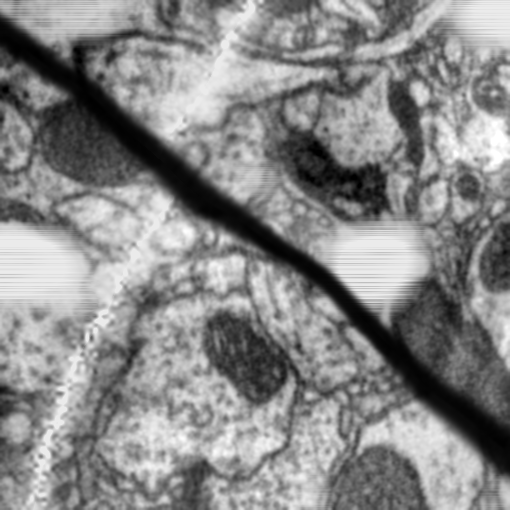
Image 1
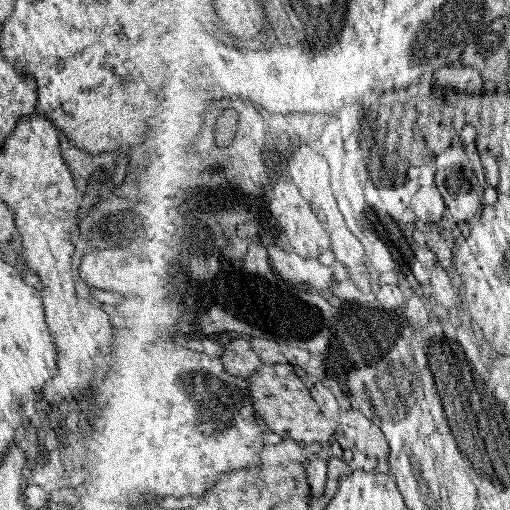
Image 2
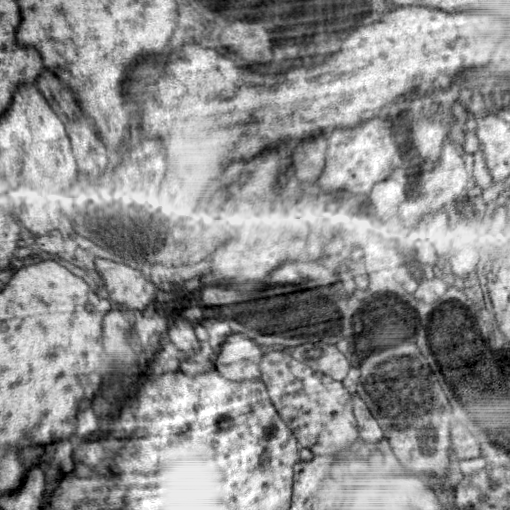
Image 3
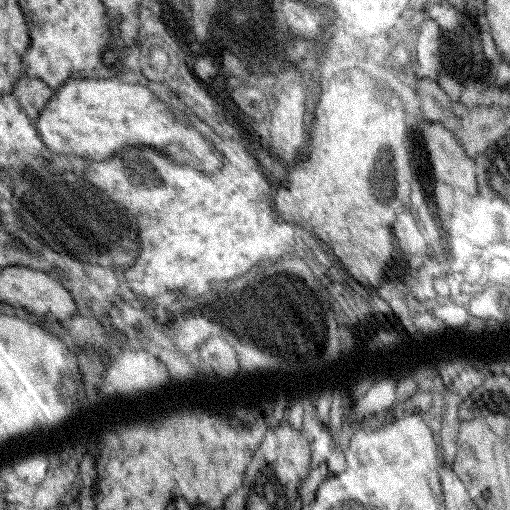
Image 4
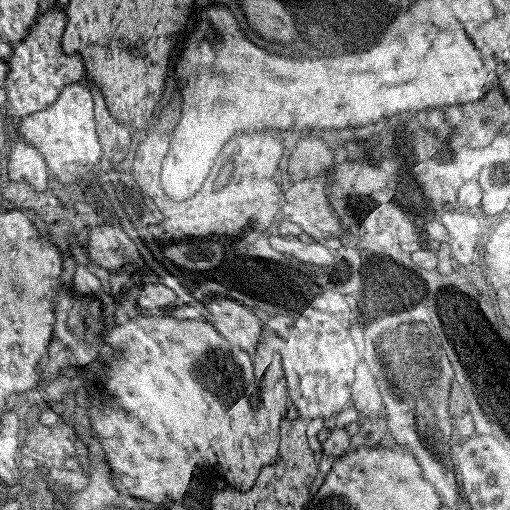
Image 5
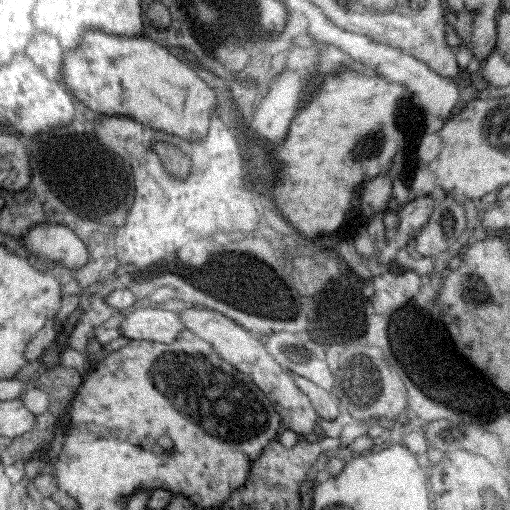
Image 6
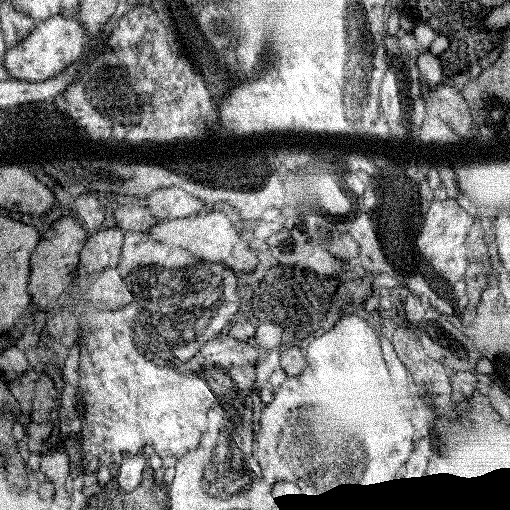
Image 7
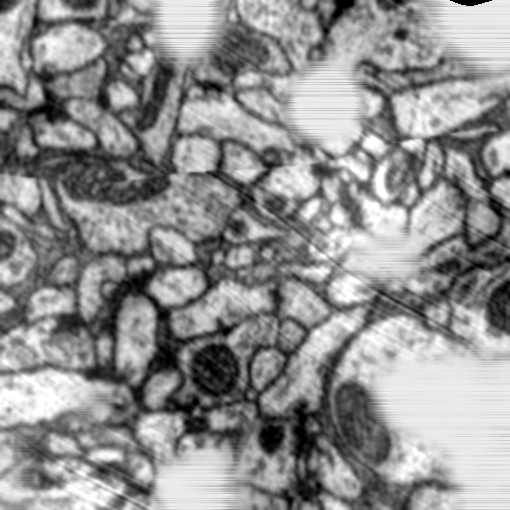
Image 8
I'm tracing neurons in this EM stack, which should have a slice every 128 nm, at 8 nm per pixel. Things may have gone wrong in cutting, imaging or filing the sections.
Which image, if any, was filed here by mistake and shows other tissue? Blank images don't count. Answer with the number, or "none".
8

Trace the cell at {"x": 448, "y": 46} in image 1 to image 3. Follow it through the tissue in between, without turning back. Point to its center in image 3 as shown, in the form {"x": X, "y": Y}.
{"x": 501, "y": 151}

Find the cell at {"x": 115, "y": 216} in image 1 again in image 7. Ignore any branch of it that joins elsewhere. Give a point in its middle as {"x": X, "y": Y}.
{"x": 11, "y": 187}

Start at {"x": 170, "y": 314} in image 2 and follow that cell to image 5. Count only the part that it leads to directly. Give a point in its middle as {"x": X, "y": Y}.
{"x": 154, "y": 295}

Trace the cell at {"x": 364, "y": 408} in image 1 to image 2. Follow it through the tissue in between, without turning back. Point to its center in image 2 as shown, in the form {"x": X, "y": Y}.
{"x": 337, "y": 467}

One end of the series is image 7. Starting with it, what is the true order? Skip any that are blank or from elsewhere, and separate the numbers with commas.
7, 4, 6, 1, 3, 5, 2

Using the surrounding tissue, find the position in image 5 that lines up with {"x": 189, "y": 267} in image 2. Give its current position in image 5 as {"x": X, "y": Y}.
{"x": 191, "y": 265}

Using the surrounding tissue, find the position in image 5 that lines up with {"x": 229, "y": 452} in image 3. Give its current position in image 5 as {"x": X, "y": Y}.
{"x": 203, "y": 417}

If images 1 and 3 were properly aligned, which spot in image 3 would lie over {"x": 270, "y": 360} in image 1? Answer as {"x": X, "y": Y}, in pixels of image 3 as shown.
{"x": 276, "y": 421}

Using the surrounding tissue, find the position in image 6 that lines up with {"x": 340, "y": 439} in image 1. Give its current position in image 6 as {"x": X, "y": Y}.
{"x": 306, "y": 497}

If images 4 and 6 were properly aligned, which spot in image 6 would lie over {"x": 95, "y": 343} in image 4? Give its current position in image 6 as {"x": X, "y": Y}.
{"x": 77, "y": 279}

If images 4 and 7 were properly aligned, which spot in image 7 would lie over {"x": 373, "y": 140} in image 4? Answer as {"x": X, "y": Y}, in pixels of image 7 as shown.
{"x": 344, "y": 61}

